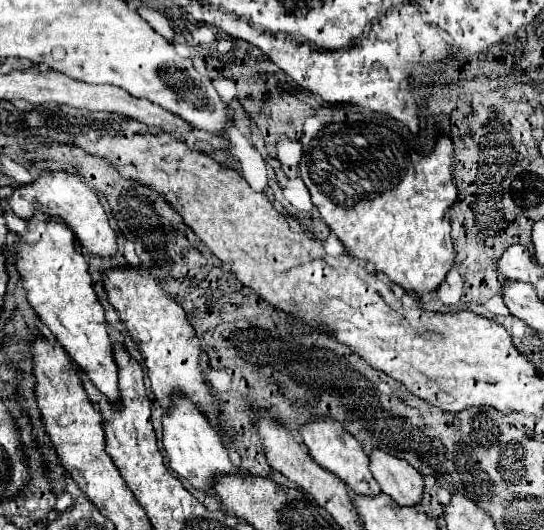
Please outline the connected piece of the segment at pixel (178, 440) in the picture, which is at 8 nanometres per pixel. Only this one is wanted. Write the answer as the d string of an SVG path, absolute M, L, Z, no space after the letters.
M175 398L175 404L171 406L169 414L163 418L163 444L173 472L189 480L193 488L205 494L215 494L213 486L217 476L239 474L237 466L233 466L233 462L229 460L229 452L219 432L207 422L207 418L203 418L203 414L199 414L199 410L195 410L195 406L191 406L191 402L183 398Z

